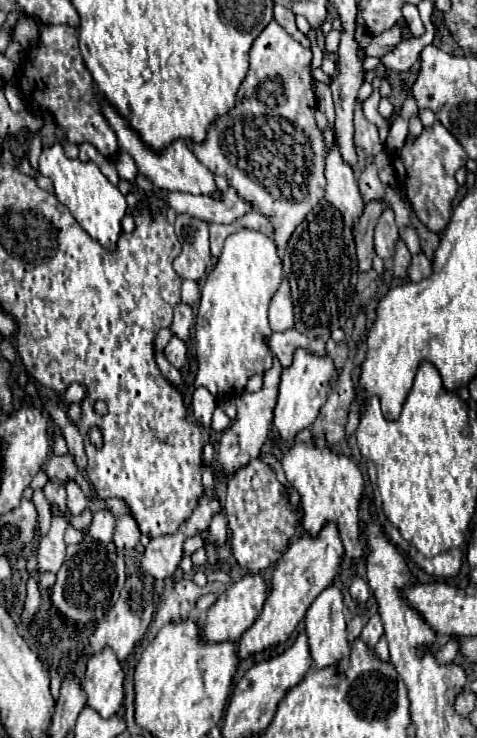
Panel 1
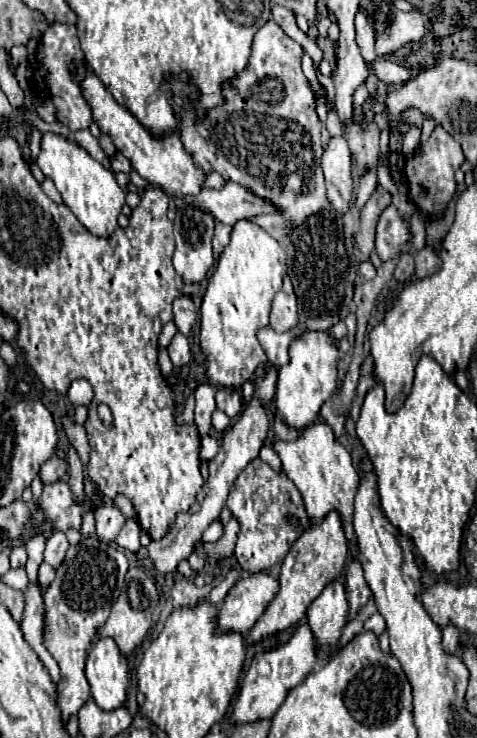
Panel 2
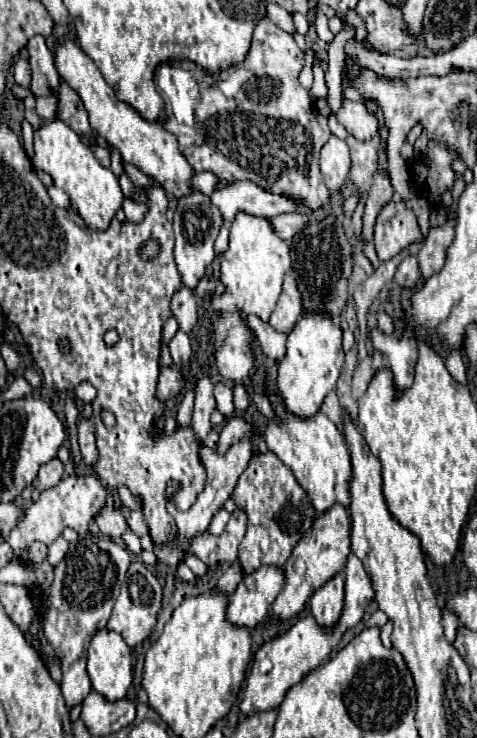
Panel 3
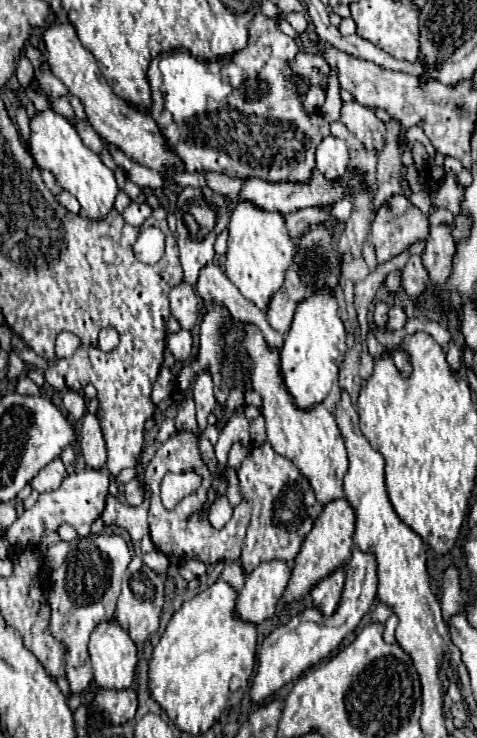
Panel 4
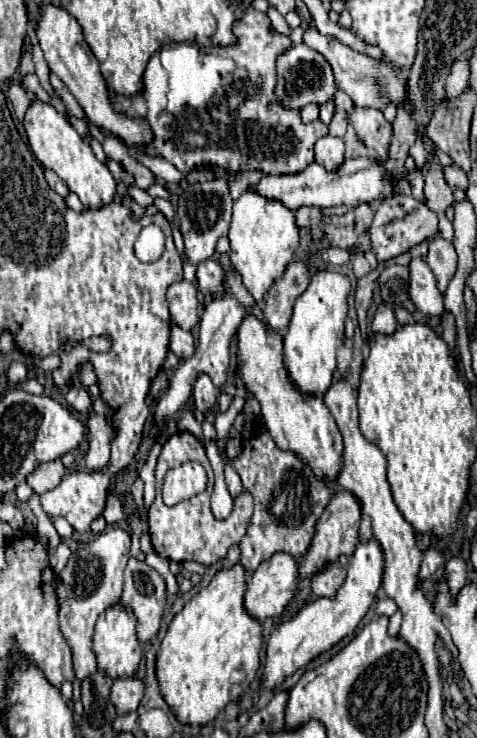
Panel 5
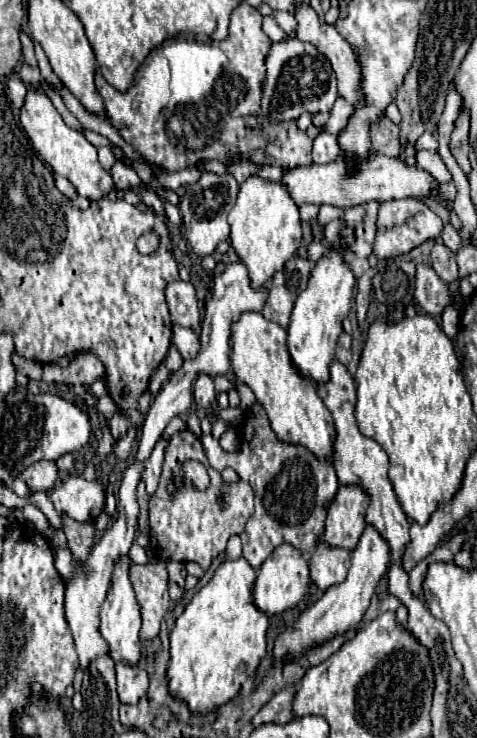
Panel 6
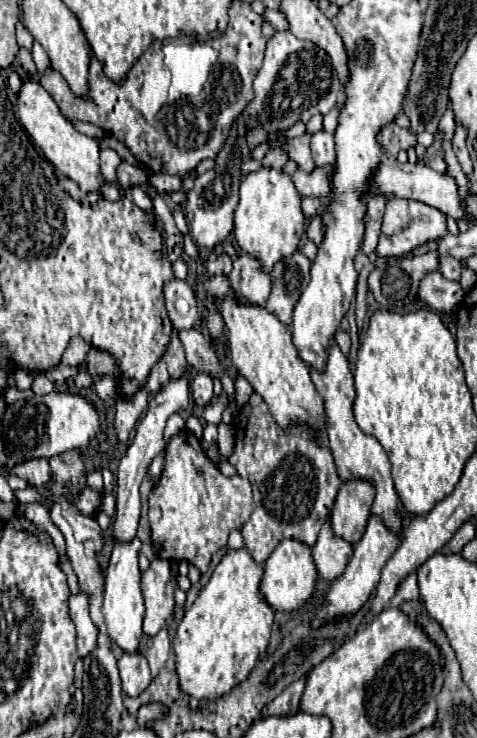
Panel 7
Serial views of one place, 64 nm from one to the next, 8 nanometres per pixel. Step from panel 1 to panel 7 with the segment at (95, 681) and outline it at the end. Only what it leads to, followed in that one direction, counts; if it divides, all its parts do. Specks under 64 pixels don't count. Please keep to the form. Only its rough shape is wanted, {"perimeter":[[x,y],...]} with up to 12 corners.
{"perimeter":[[116,544],[104,586],[104,624],[126,654],[138,652],[144,600],[138,550]]}

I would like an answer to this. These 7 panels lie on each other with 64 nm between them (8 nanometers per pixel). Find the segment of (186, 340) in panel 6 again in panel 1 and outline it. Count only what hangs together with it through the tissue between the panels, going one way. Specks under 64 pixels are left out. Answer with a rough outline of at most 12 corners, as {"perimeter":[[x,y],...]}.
{"perimeter":[[174,336],[164,356],[174,368],[186,362],[186,344]]}

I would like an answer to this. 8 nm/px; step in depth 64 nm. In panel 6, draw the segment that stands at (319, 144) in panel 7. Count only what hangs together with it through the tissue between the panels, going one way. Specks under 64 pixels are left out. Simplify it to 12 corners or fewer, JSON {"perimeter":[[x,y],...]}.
{"perimeter":[[322,132],[314,140],[312,160],[330,164],[342,154],[338,138]]}

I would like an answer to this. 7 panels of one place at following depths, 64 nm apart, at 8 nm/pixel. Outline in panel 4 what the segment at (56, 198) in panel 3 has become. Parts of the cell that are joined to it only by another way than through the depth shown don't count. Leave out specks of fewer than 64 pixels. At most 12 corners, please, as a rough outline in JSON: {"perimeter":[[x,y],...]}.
{"perimeter":[[62,190],[56,194],[66,210],[80,212],[80,204],[70,192]]}

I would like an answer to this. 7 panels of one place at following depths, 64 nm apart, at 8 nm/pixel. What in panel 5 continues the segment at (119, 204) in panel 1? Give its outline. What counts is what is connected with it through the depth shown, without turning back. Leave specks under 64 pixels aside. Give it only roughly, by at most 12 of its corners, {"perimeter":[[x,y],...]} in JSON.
{"perimeter":[[50,104],[24,116],[28,144],[88,210],[108,206],[116,180]]}

